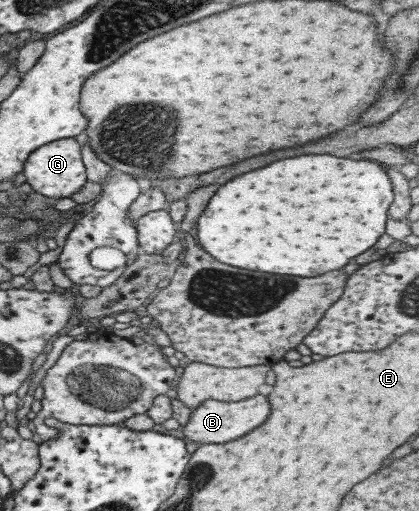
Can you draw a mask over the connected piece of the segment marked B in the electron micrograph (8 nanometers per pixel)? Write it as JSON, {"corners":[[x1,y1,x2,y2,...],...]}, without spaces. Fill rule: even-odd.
{"corners":[[261,394,240,401,202,401,198,407,191,411,190,418,187,423,182,426,183,439,186,442,194,441,201,444,221,444,224,441,232,441,246,435,248,431,252,431,254,427,262,425,266,421,266,417,270,415,271,406,268,405,268,398]]}

